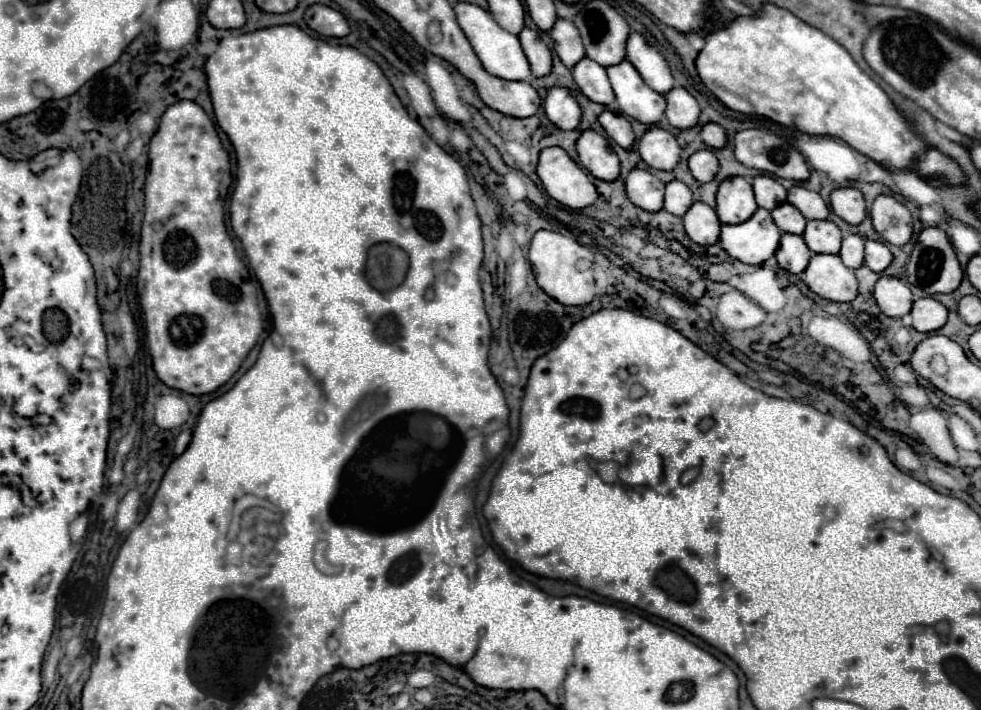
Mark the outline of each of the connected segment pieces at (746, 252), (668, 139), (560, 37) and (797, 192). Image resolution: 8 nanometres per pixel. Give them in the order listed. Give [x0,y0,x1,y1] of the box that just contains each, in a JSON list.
[[720,208,780,264],[638,128,680,170],[550,18,586,68],[788,186,830,220]]

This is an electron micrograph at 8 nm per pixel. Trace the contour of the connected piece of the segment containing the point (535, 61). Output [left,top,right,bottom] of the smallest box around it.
[520,28,552,78]

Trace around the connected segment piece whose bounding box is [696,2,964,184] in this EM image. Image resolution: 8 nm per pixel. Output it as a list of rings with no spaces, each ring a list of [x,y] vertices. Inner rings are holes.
[[[764,2],[760,12],[734,18],[730,24],[712,30],[704,42],[704,48],[696,56],[698,76],[704,86],[730,110],[766,116],[778,124],[796,126],[800,132],[812,136],[840,138],[878,164],[890,162],[896,168],[912,170],[916,162],[920,174],[928,178],[940,176],[948,184],[958,184],[964,180],[964,174],[960,174],[960,166],[956,166],[956,162],[948,162],[944,154],[936,154],[936,150],[924,150],[924,146],[920,146],[920,138],[908,130],[908,122],[904,122],[902,112],[896,110],[886,92],[860,70],[860,66],[836,40],[806,24],[790,10]]]

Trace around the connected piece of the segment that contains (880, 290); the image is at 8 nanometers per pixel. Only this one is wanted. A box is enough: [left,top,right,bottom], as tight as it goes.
[874,276,914,318]

